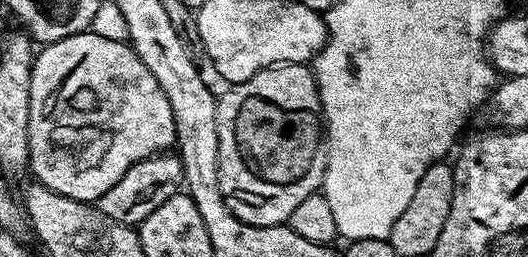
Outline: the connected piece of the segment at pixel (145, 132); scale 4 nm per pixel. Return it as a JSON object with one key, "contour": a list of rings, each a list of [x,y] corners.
{"contour":[[[92,30],[76,32],[73,36],[63,38],[54,44],[46,44],[36,53],[31,74],[31,122],[29,123],[29,168],[35,180],[67,198],[81,201],[96,202],[101,195],[107,193],[111,186],[123,178],[123,174],[131,166],[145,160],[149,156],[164,153],[174,147],[175,118],[171,114],[171,102],[167,102],[167,94],[163,94],[163,86],[155,82],[155,74],[143,66],[139,54],[135,54],[132,44],[125,40],[112,40],[95,34]]]}

